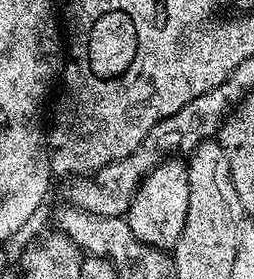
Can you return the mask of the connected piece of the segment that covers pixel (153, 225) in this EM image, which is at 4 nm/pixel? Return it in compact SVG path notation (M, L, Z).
M170 156L160 162L143 179L129 205L127 219L138 240L155 249L172 251L179 236L183 236L183 224L187 224L187 200L190 196L188 165L177 156Z

